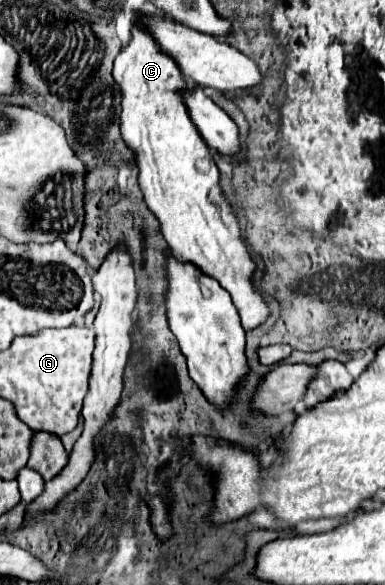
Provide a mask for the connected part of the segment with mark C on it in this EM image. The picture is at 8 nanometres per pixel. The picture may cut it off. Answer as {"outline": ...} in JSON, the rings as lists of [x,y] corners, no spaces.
{"outline":[[[142,23],[132,27],[130,43],[118,53],[114,79],[122,89],[122,137],[136,153],[144,201],[158,217],[172,255],[192,263],[230,293],[244,331],[260,327],[270,317],[270,309],[252,285],[256,263],[242,241],[240,221],[222,193],[214,157],[192,125],[182,99],[194,85],[184,79],[176,61],[158,47]]]}

